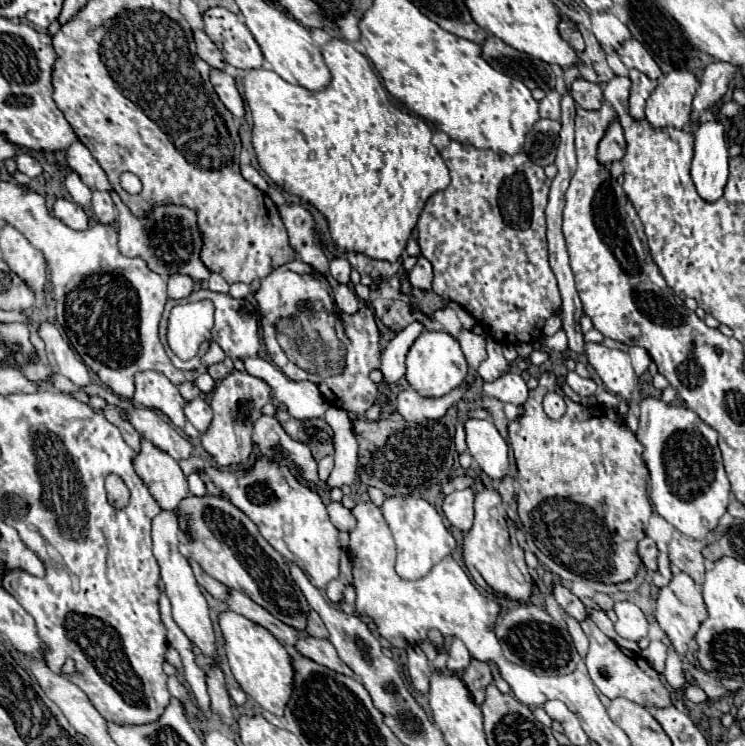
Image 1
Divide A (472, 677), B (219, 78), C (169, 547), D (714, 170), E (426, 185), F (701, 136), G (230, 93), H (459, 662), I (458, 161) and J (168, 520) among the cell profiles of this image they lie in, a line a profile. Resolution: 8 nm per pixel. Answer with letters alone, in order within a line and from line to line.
A
B G
C J
D F
E
H
I

